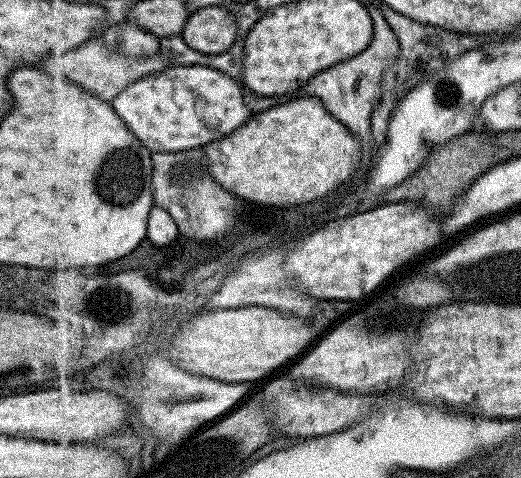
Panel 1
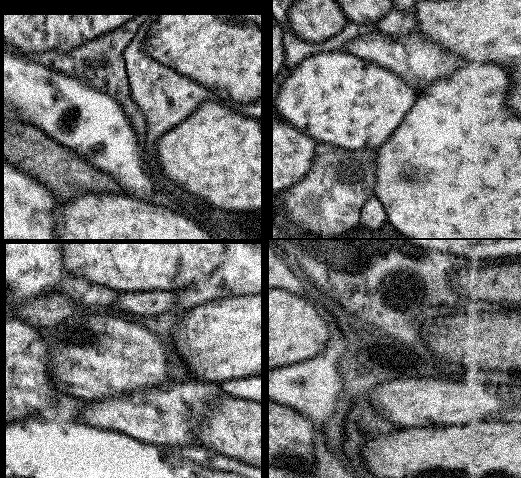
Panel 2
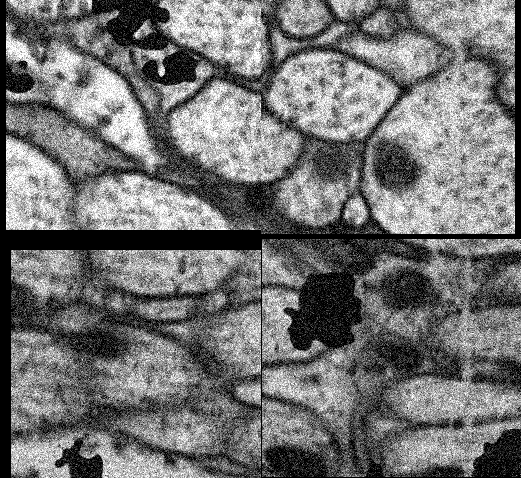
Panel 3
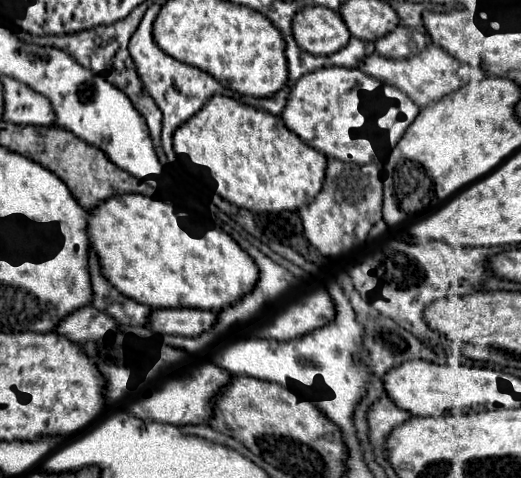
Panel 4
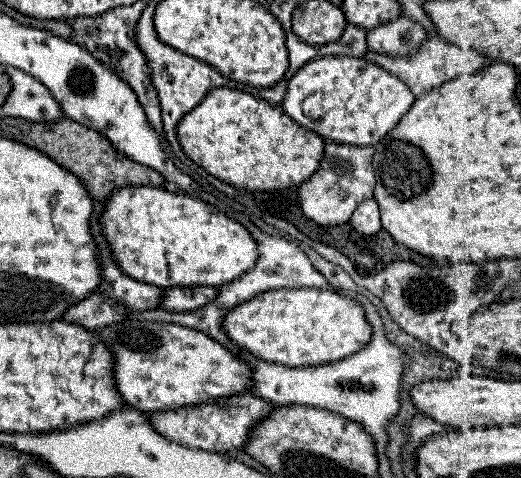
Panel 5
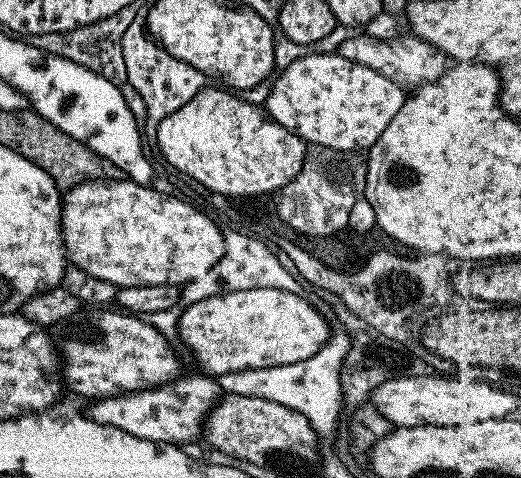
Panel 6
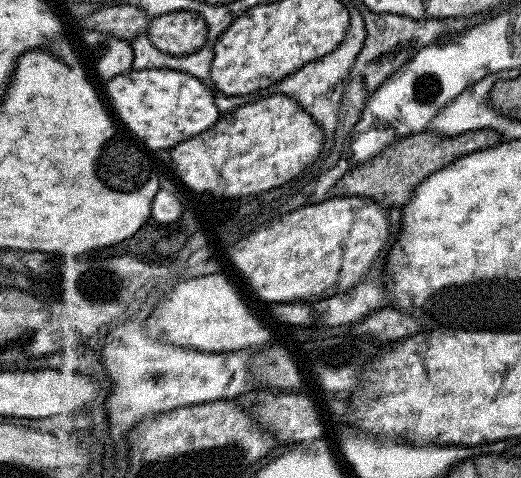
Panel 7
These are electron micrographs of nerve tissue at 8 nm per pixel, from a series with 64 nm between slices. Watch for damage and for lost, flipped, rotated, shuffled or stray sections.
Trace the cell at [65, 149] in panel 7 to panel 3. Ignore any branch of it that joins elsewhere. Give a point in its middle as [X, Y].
[450, 169]

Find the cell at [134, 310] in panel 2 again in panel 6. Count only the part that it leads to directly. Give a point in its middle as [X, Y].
[158, 298]

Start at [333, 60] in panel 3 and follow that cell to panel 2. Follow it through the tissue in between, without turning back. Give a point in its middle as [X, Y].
[337, 100]

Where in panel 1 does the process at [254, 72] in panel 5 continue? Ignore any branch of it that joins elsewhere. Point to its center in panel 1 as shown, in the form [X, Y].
[287, 45]

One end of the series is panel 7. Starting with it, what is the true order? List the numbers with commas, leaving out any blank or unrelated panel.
7, 5, 1, 4, 3, 6, 2

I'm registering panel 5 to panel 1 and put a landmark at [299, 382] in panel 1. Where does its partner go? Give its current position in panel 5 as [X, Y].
[212, 397]

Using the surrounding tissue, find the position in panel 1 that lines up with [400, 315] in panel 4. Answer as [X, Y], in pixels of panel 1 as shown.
[116, 348]

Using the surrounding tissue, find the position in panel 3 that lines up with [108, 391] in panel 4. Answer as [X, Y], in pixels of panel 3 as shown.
[106, 382]

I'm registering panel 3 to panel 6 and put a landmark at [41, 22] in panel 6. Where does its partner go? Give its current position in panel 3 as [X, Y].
[47, 13]

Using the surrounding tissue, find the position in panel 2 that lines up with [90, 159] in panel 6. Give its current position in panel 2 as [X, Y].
[94, 173]

